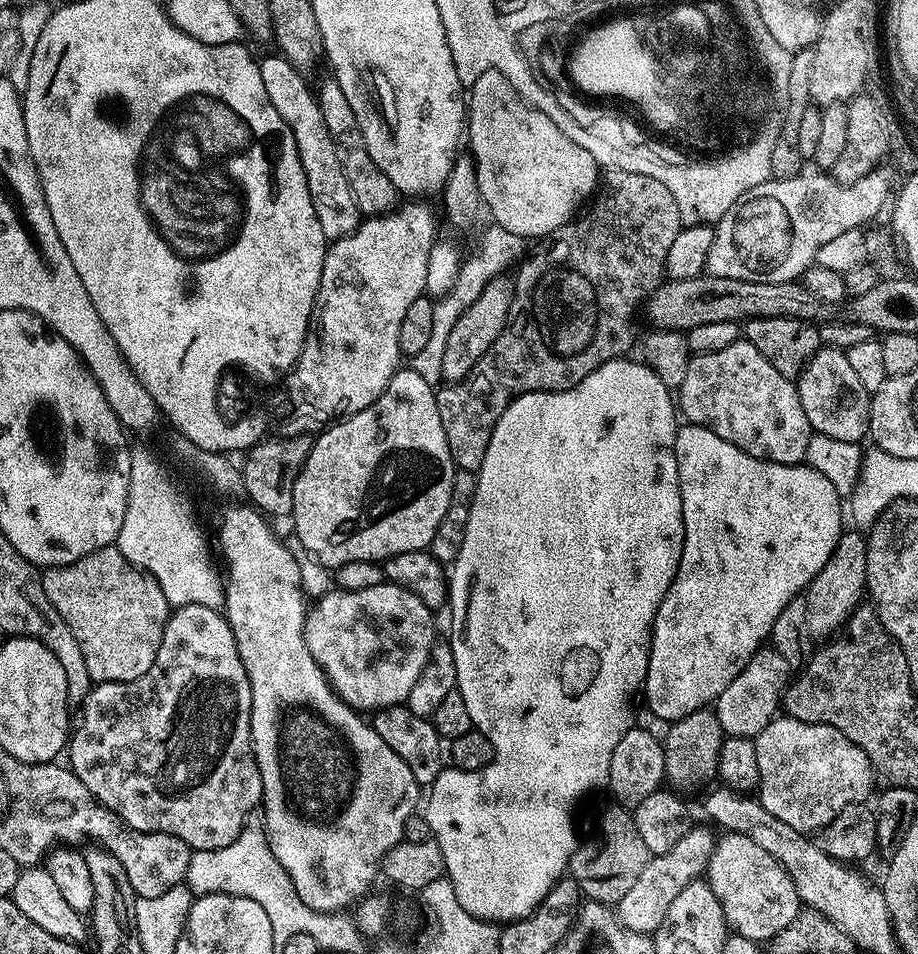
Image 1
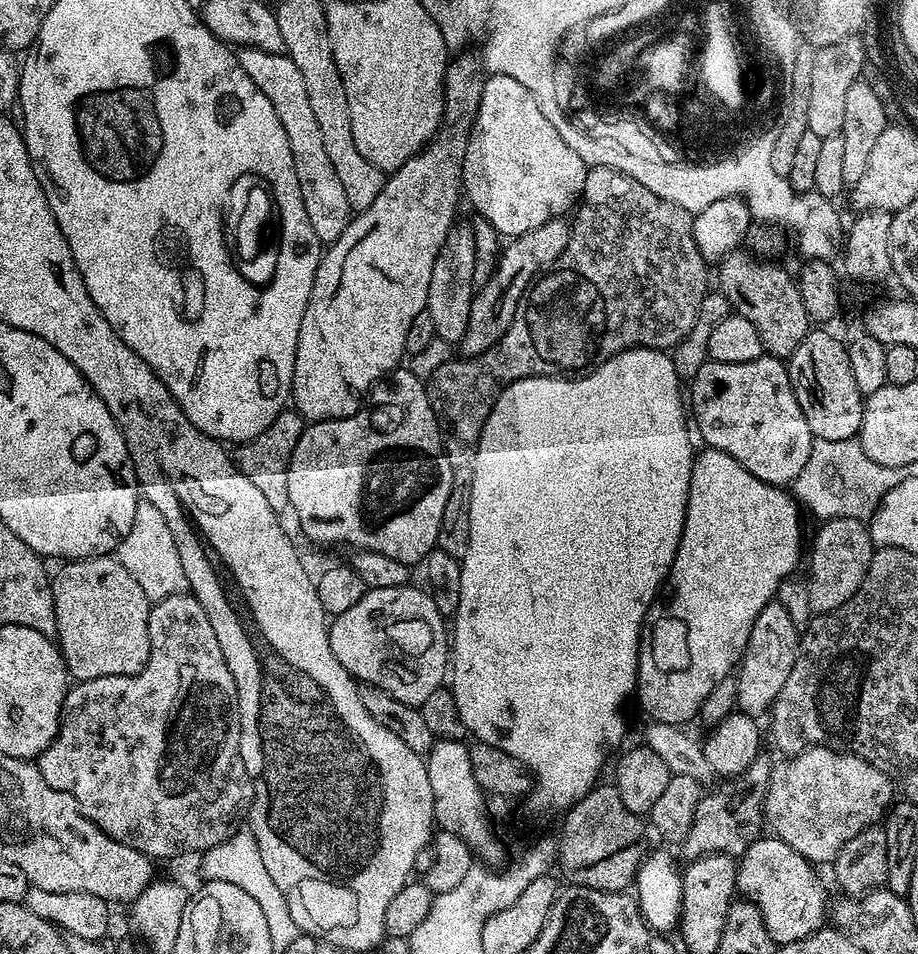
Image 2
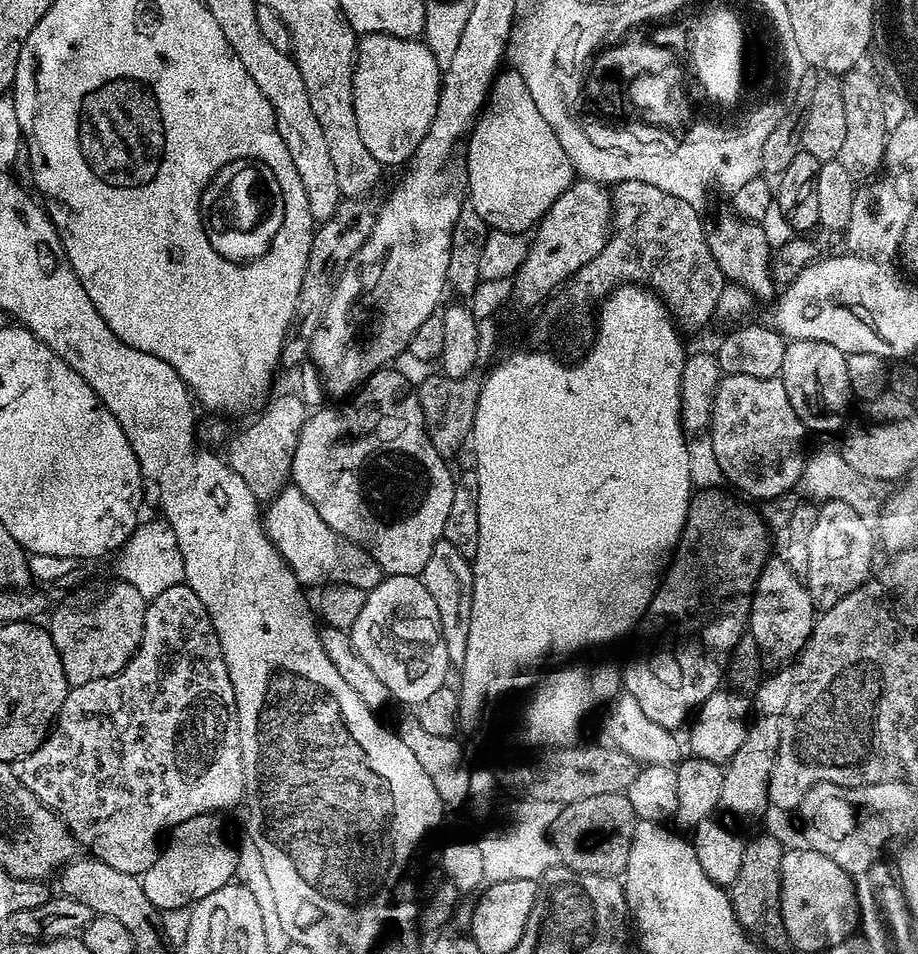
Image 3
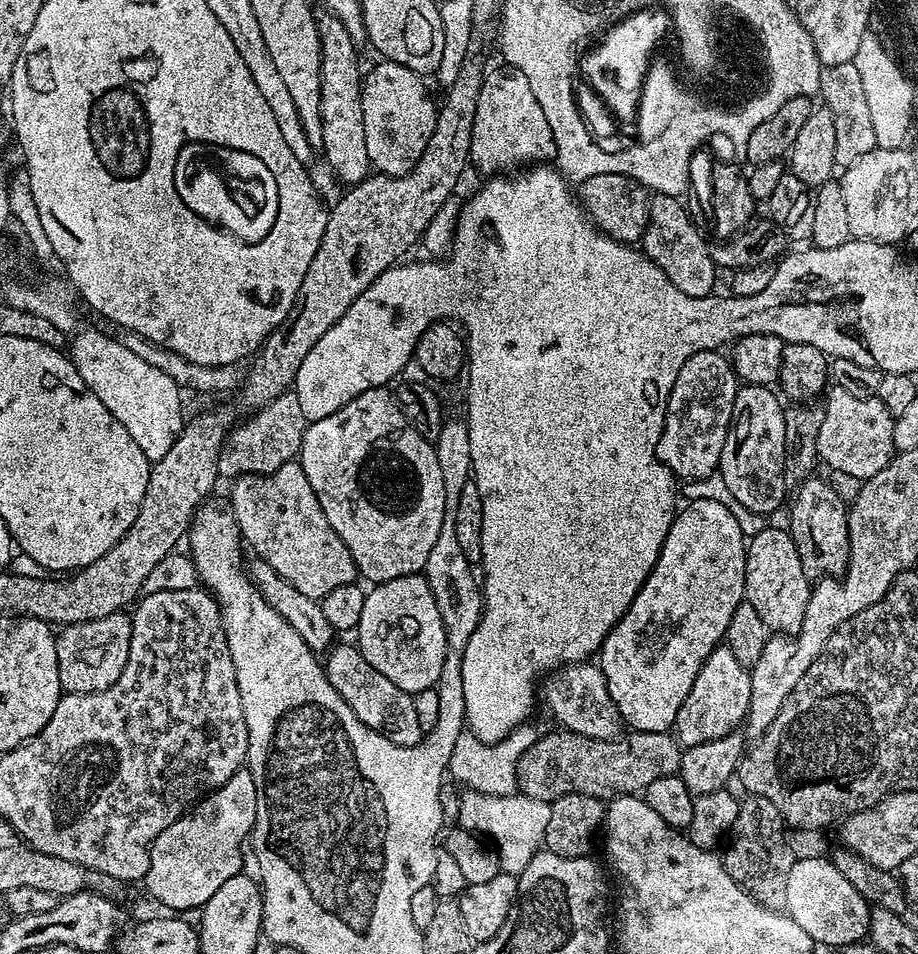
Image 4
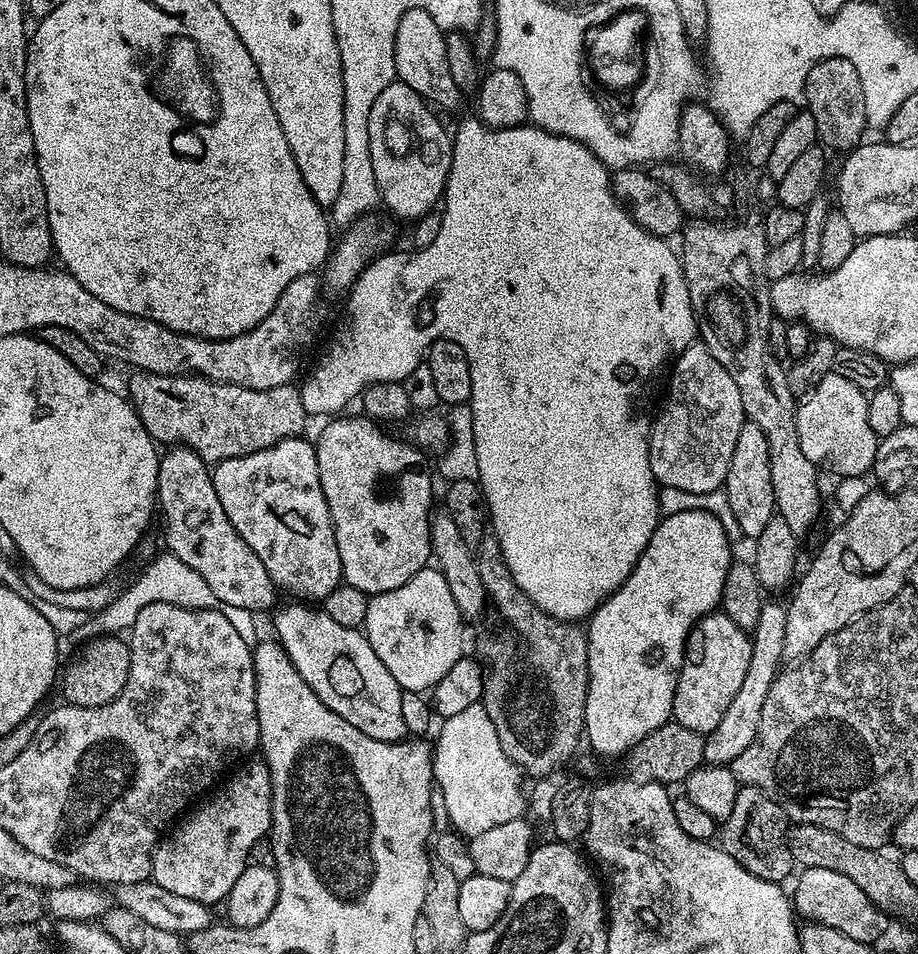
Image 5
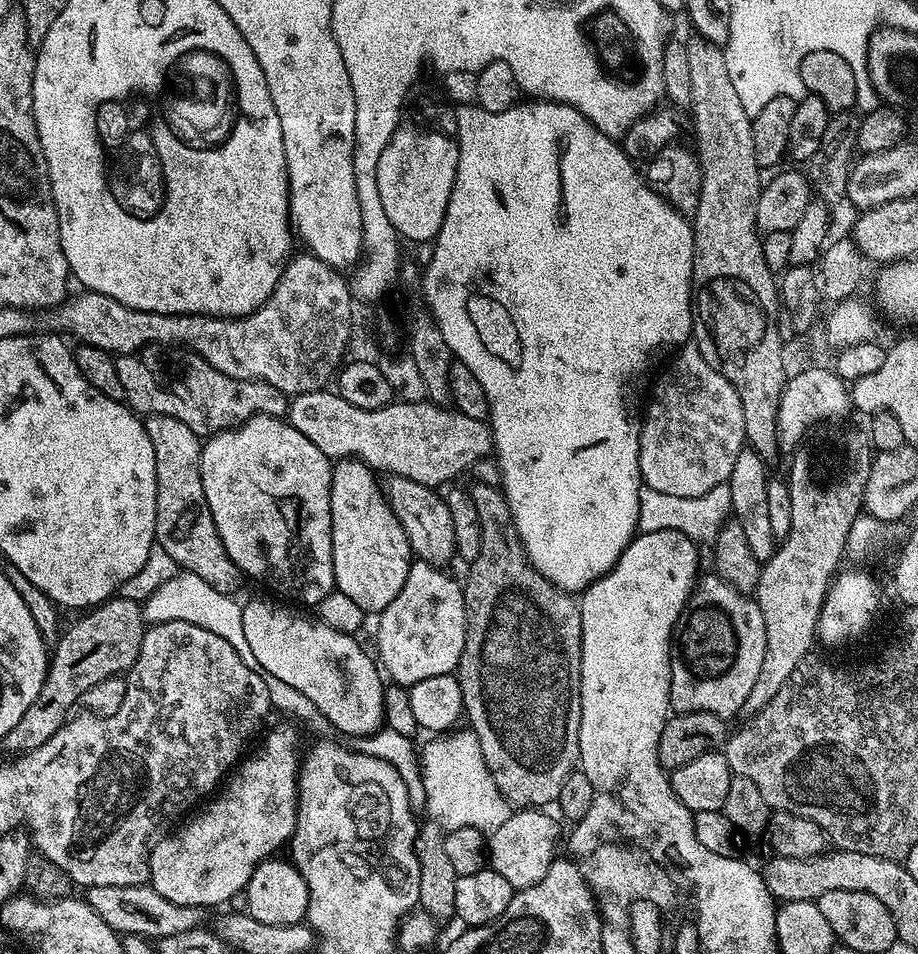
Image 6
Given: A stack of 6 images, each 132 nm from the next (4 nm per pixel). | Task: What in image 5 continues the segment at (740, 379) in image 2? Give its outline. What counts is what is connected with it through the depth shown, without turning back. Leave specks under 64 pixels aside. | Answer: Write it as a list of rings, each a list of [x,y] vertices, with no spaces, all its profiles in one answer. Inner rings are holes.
[[[745,422],[742,430],[738,430],[738,446],[734,446],[734,458],[722,491],[726,498],[730,498],[730,510],[734,510],[734,518],[738,518],[738,526],[742,526],[745,538],[760,536],[770,518],[777,515],[774,485],[770,483],[770,446],[758,425]]]

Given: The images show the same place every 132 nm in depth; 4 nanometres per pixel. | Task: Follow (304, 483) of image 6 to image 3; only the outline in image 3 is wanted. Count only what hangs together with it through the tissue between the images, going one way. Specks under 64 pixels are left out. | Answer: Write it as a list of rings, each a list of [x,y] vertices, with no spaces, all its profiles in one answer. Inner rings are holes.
[[[294,486],[284,488],[263,509],[264,530],[272,540],[272,545],[282,554],[282,558],[290,566],[290,570],[300,580],[301,585],[345,584],[358,586],[358,590],[369,592],[383,582],[386,573],[366,550],[362,550],[354,542],[342,538],[310,506],[310,502]]]

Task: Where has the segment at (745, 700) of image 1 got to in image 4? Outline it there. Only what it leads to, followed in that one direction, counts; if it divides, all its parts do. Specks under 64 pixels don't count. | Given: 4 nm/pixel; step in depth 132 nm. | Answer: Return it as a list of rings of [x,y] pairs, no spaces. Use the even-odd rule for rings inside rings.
[[[767,526],[761,533],[754,534],[746,544],[746,570],[744,571],[744,595],[746,603],[758,610],[762,622],[776,634],[795,634],[802,626],[802,618],[806,614],[806,602],[812,593],[812,584],[802,566],[802,558],[798,558],[798,546],[794,546],[794,538],[787,527]]]

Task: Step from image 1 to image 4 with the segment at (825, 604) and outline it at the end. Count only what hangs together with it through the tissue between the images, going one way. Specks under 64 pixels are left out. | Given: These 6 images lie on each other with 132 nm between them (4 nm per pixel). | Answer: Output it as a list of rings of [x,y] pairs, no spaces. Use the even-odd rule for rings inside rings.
[[[813,474],[795,489],[792,500],[792,517],[786,527],[798,546],[804,571],[812,578],[839,578],[848,568],[848,510],[849,505],[839,497],[827,479],[819,480]]]

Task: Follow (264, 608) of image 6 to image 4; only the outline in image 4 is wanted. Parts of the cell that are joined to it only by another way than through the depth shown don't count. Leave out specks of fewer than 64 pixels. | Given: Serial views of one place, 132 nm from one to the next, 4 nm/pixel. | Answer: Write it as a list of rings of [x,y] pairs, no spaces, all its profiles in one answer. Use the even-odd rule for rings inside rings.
[[[337,643],[327,653],[323,661],[324,673],[328,675],[330,686],[334,686],[338,694],[342,694],[346,706],[354,710],[354,714],[363,724],[385,736],[389,744],[398,746],[419,744],[422,733],[418,726],[418,714],[414,714],[413,693],[394,686],[394,682],[390,682],[386,674],[378,674],[378,670],[374,670],[374,666],[366,662],[366,658],[355,643],[339,644]]]

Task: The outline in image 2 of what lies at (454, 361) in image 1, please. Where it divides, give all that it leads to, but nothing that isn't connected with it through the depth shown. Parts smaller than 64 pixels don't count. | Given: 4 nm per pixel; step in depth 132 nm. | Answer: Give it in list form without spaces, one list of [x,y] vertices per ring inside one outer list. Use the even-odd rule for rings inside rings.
[[[557,218],[542,226],[534,226],[534,230],[526,230],[526,234],[513,236],[503,245],[491,276],[475,289],[475,296],[470,302],[470,316],[466,321],[465,333],[458,343],[461,357],[477,356],[490,350],[490,346],[494,346],[502,334],[506,334],[510,322],[514,322],[514,310],[527,292],[528,285],[541,270],[547,269],[557,260],[566,248],[569,231],[569,221]]]

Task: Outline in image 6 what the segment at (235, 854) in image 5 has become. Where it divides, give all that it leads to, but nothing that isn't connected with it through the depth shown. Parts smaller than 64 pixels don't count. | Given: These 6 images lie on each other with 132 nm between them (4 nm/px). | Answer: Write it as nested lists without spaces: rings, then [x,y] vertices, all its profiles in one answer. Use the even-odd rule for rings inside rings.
[[[288,724],[270,728],[263,733],[265,736],[260,749],[239,765],[240,776],[229,775],[218,795],[207,801],[208,809],[201,816],[194,817],[181,832],[173,831],[156,843],[148,859],[148,875],[152,888],[158,890],[164,898],[170,898],[172,902],[179,904],[197,906],[224,904],[231,896],[236,896],[239,892],[241,895],[247,889],[254,870],[261,862],[275,857],[279,853],[276,851],[291,841],[296,829],[298,781],[302,759],[300,736]]]

